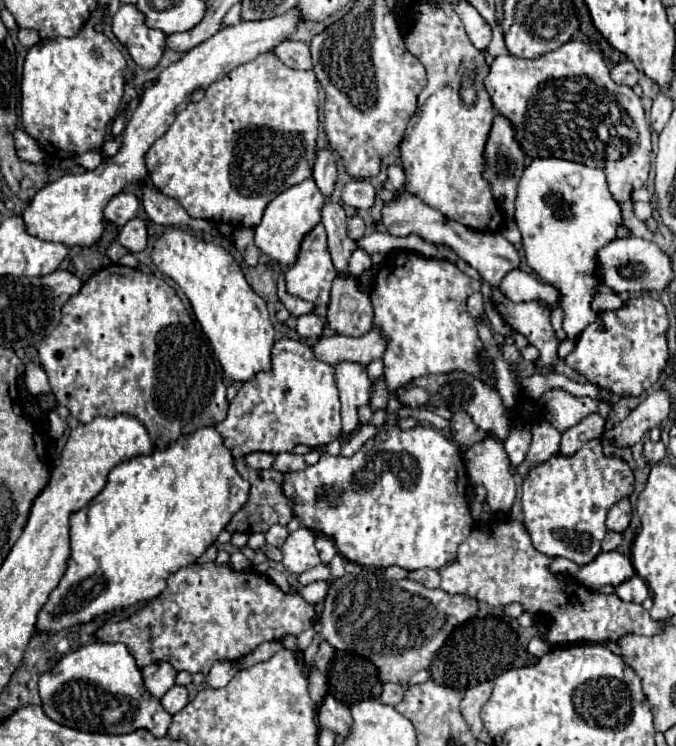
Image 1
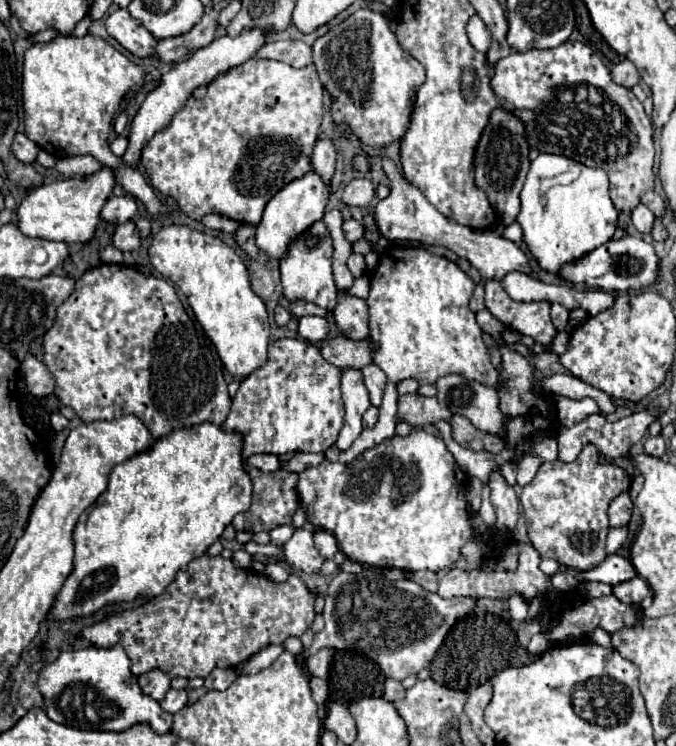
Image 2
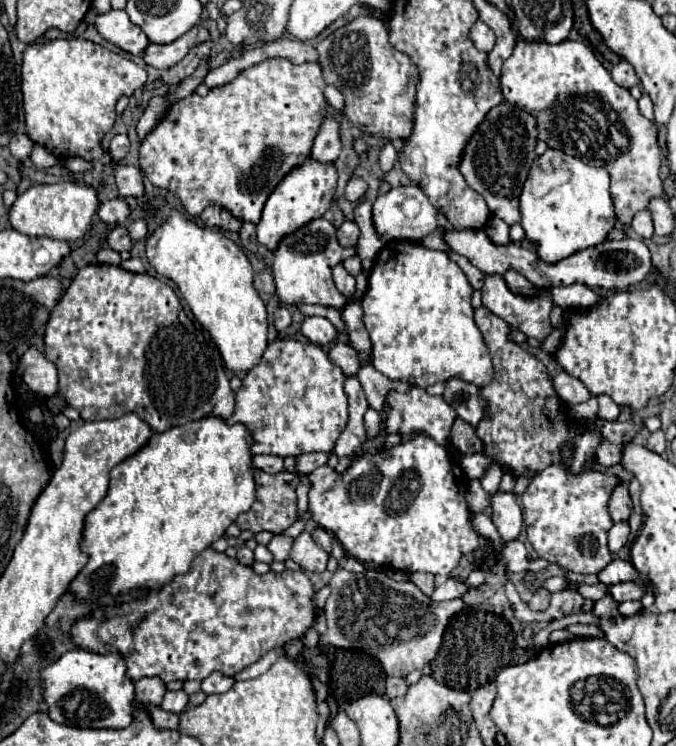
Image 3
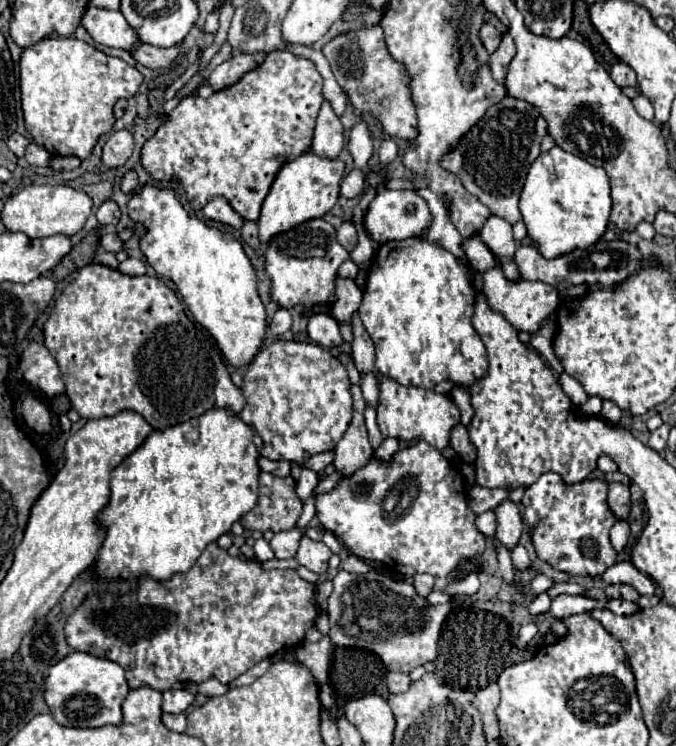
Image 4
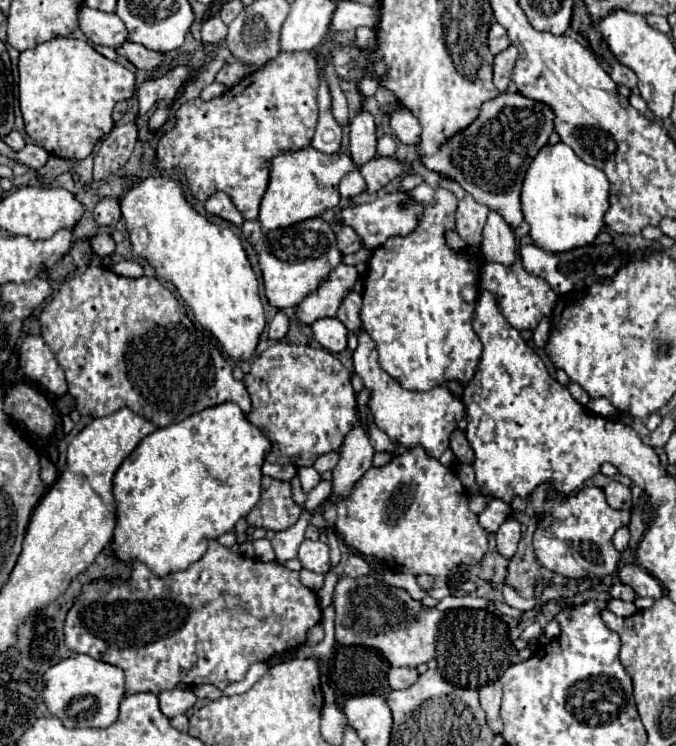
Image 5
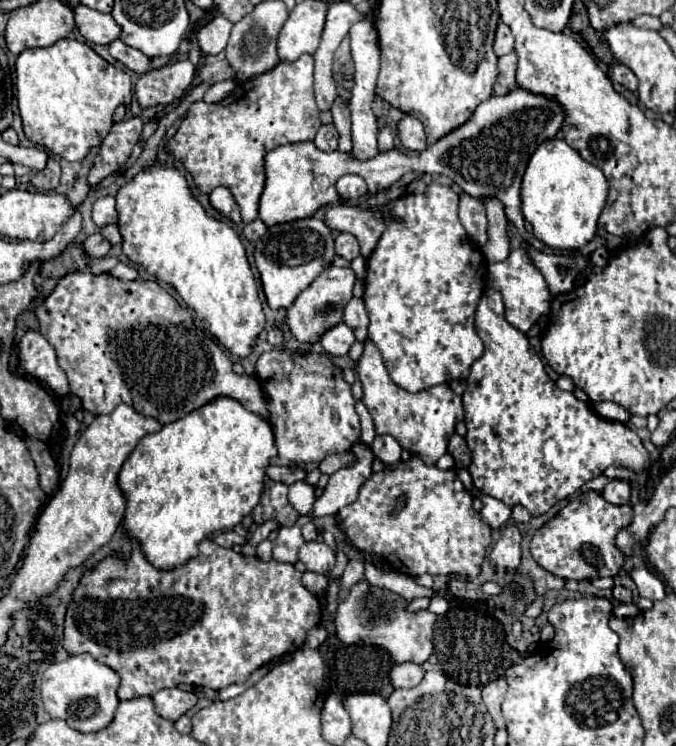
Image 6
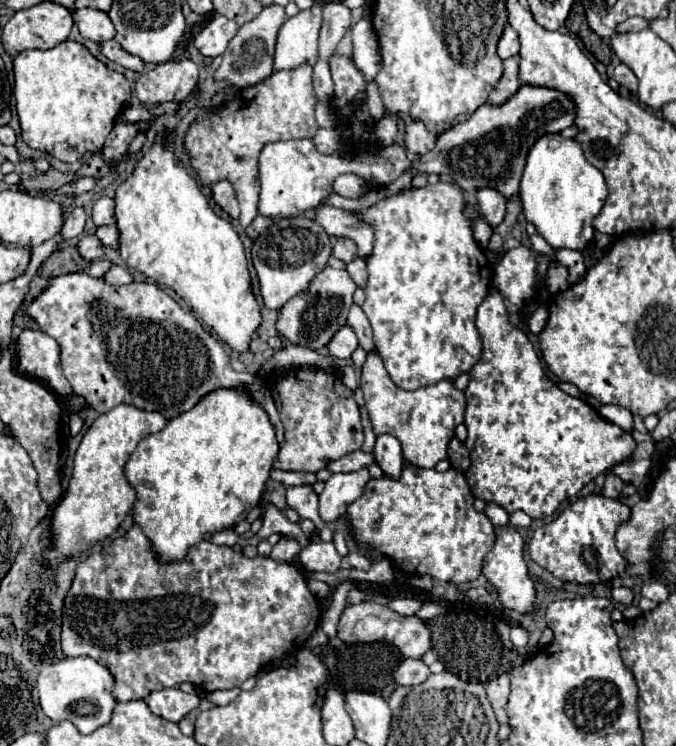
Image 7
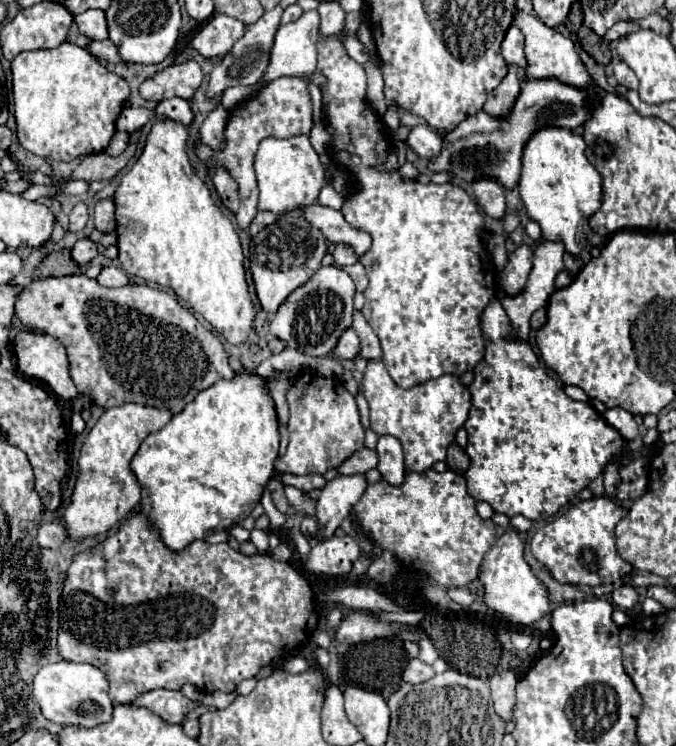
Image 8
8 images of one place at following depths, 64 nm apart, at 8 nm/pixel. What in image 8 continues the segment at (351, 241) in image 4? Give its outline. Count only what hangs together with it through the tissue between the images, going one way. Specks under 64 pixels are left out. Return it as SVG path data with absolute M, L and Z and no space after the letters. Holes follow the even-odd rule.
M336 244L332 256L338 262L338 266L350 266L350 264L354 264L358 260L356 252L348 244Z

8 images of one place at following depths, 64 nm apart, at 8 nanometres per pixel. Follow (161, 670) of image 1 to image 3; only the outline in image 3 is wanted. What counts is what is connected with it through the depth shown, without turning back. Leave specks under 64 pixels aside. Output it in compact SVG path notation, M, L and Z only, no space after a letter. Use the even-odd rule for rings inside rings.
M148 676L136 682L136 700L142 706L158 706L164 698L166 684L158 676Z

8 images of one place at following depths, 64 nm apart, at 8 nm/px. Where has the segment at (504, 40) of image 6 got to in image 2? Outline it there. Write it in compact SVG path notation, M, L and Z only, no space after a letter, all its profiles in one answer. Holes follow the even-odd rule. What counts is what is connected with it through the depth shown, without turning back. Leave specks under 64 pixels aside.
M478 14L470 16L468 24L466 24L466 32L468 32L468 38L470 38L470 44L478 50L478 52L486 52L492 44L492 36L490 36L490 30L488 26L482 22L482 18Z

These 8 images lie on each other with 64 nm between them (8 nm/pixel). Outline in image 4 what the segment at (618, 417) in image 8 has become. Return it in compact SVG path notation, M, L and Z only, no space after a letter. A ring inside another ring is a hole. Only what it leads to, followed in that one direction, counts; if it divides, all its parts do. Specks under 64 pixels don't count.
M592 396L592 398L588 398L586 404L578 406L578 410L580 410L582 414L586 414L586 416L598 416L600 410L602 410L602 398Z

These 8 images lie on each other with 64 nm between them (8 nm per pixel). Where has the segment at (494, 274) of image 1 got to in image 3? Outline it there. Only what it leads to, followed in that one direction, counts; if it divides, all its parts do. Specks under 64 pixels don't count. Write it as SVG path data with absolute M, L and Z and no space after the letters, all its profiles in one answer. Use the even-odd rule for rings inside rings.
M386 144L382 148L382 152L380 152L380 168L382 170L392 170L396 158L398 158L398 152L394 150L394 146L392 144ZM398 186L392 188L388 194L378 196L376 202L372 204L372 214L374 214L374 226L384 244L402 240L422 242L422 238L440 230L436 208L430 204L426 194L416 186ZM444 230L442 240L460 256L466 256L470 264L474 264L482 274L504 274L508 270L516 270L522 276L526 276L536 286L564 286L564 284L586 284L586 286L598 286L604 290L622 290L628 286L640 284L652 268L650 250L642 240L634 238L622 238L622 240L606 240L594 248L586 248L582 252L576 252L556 264L546 264L538 260L538 256L514 242L508 246L494 244L484 230Z

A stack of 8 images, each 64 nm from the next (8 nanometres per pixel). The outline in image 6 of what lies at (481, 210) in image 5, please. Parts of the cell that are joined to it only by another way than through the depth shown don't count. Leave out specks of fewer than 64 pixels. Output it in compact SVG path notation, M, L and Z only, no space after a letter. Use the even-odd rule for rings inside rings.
M460 192L458 218L466 230L466 238L472 244L476 244L476 248L482 248L482 244L486 244L486 240L488 240L488 236L486 236L488 220L486 220L484 204L480 200L468 196L466 192Z

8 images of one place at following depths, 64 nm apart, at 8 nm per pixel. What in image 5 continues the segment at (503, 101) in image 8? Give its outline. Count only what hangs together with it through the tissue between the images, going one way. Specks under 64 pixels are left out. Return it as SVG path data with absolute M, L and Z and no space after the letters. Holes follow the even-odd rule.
M510 44L504 52L494 56L492 68L494 68L494 86L498 90L508 90L510 88L510 72L514 68L514 60L518 58L518 50L514 44Z

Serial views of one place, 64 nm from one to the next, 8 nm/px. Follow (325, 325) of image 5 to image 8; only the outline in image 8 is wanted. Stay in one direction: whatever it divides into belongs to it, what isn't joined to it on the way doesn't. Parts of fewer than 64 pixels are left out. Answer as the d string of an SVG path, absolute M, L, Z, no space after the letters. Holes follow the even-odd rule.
M352 328L344 330L344 334L338 338L332 354L340 360L352 360L356 354L360 352L360 344L358 344L358 336Z

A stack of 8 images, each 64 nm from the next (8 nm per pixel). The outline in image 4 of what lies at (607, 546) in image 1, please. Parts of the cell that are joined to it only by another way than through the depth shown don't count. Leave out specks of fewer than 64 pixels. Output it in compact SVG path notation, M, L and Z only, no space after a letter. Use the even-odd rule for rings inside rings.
M618 522L614 524L612 532L610 532L610 544L616 552L620 552L628 542L628 526L618 526Z

